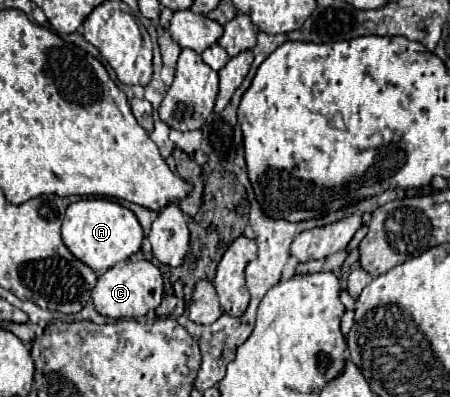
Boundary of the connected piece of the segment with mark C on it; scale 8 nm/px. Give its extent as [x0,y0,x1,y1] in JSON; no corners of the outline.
[92,261,164,319]

